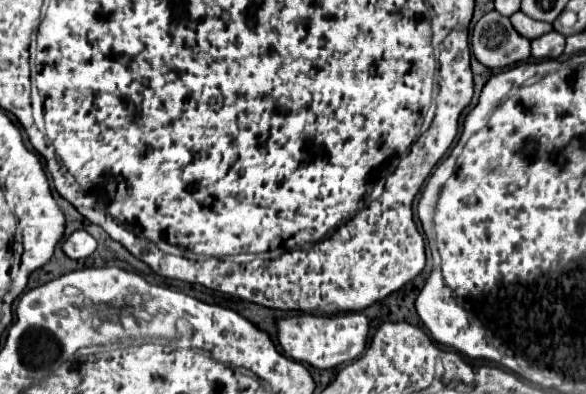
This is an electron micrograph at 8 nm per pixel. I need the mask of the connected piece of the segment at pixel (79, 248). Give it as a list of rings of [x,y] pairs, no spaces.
[[[75,230],[75,232],[71,232],[67,236],[67,240],[61,242],[61,250],[69,258],[75,258],[75,260],[91,256],[95,252],[95,248],[97,248],[95,238],[89,232],[85,232],[85,230]]]

